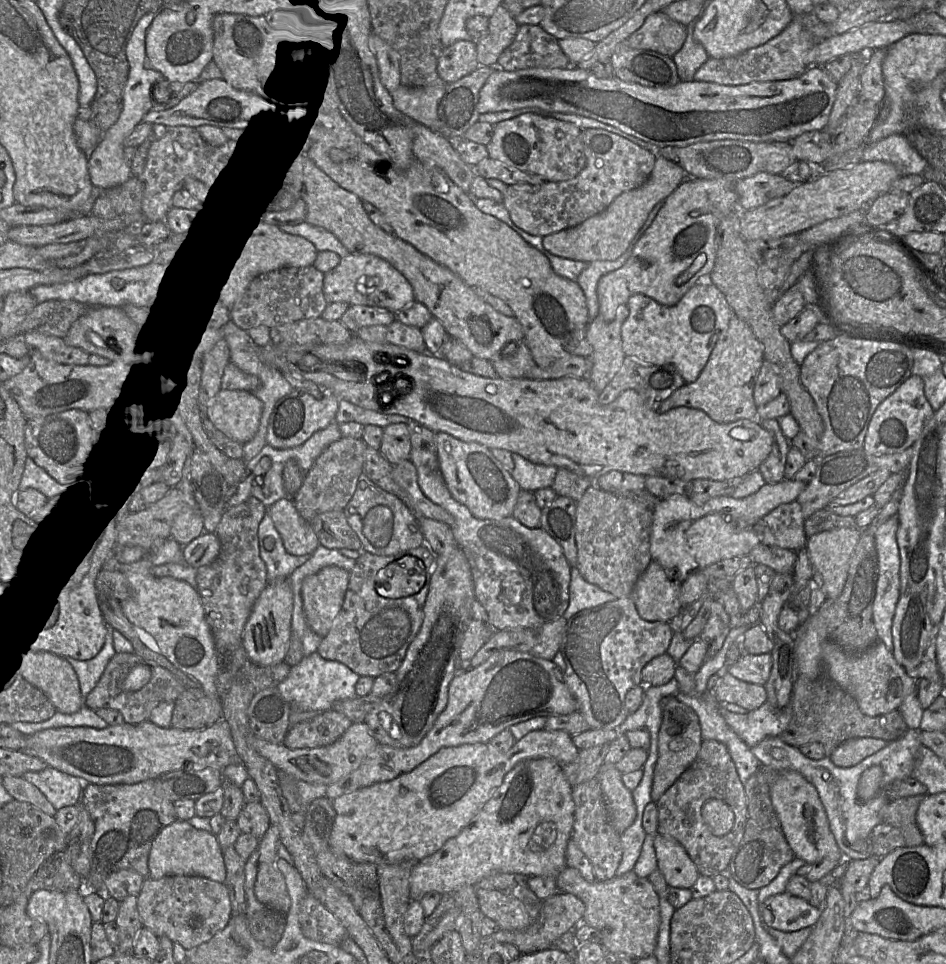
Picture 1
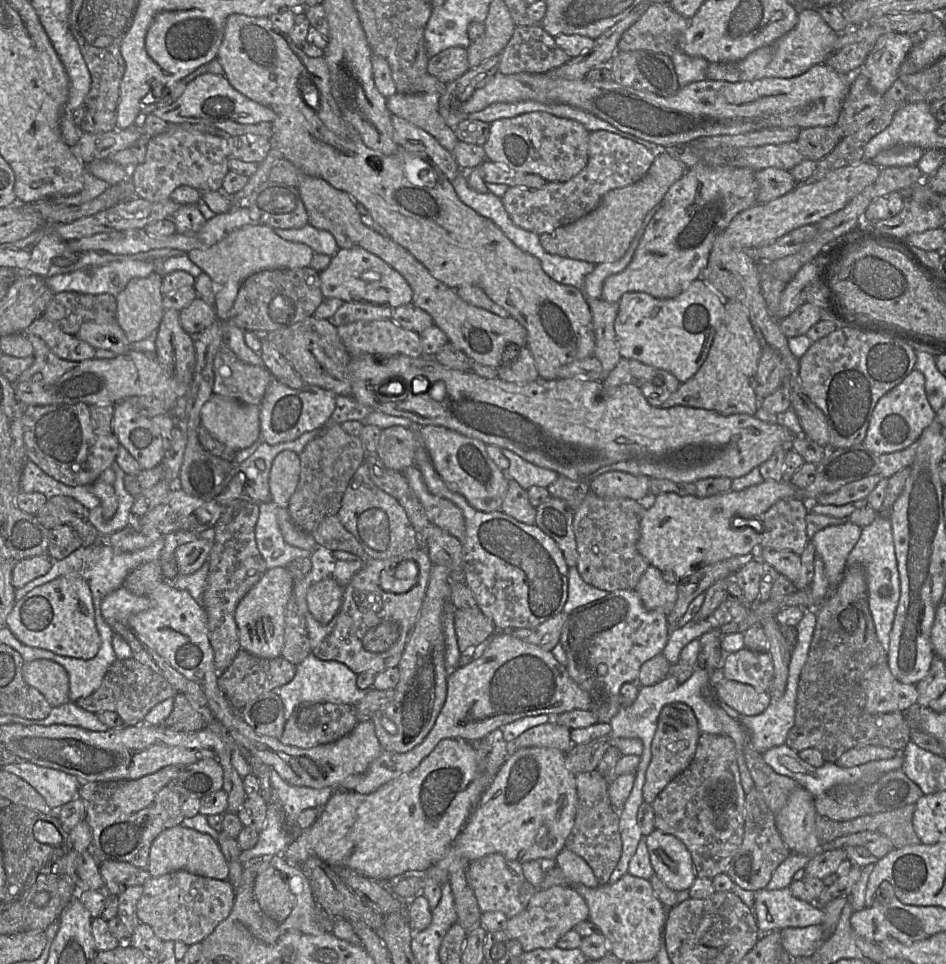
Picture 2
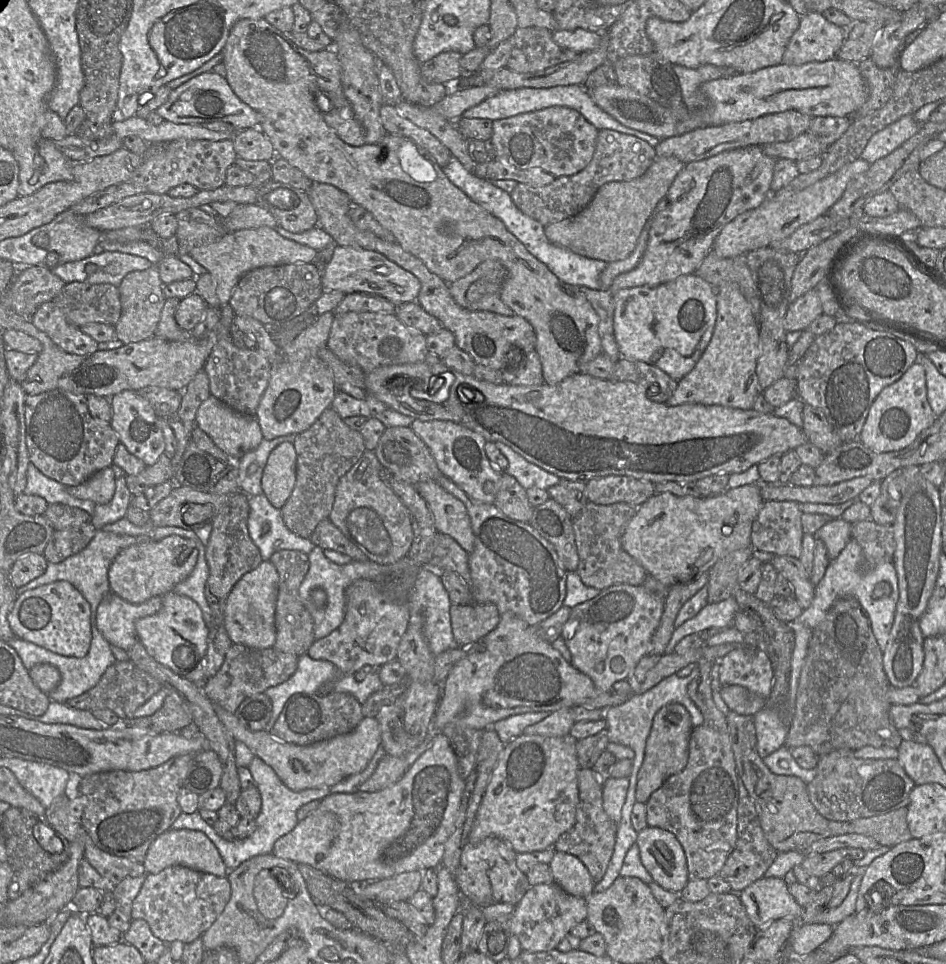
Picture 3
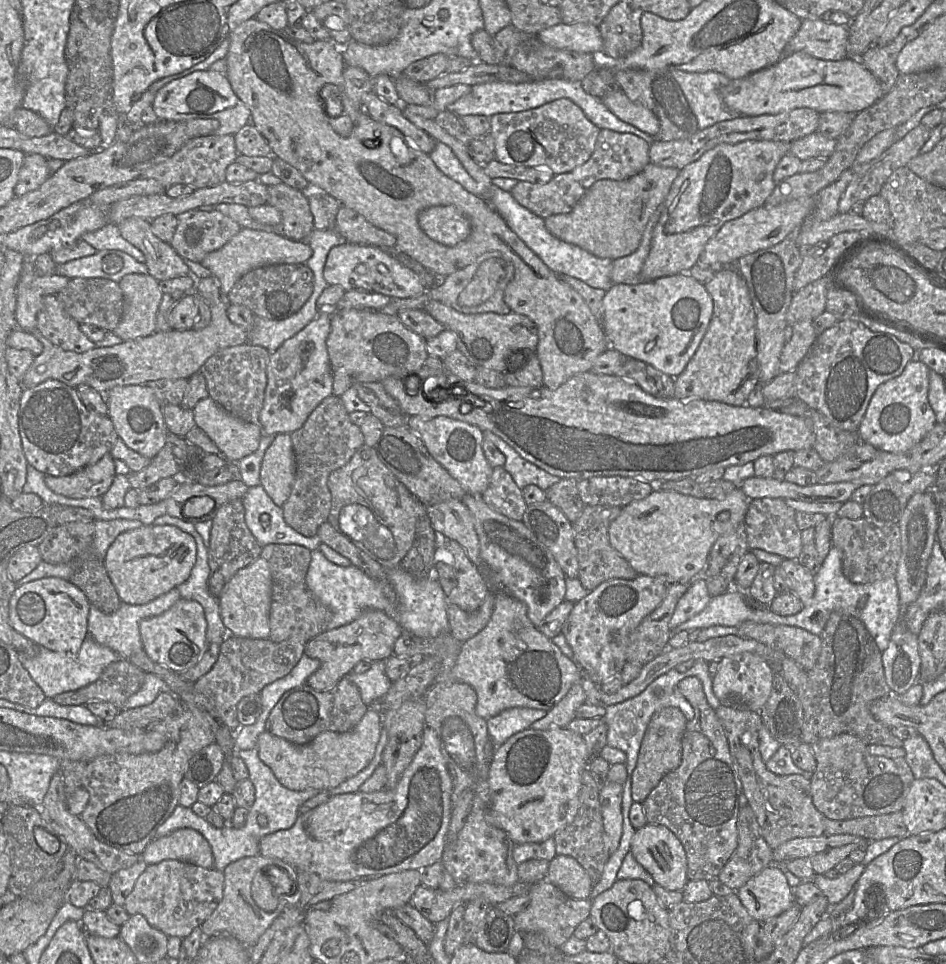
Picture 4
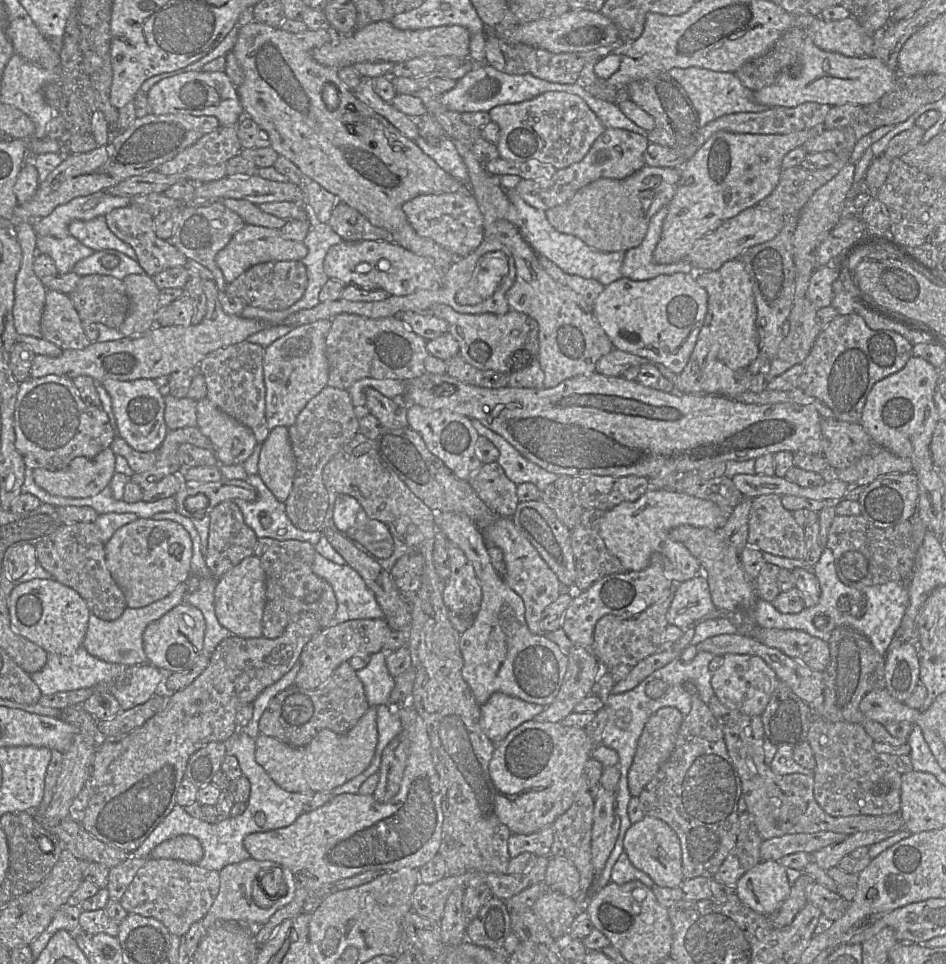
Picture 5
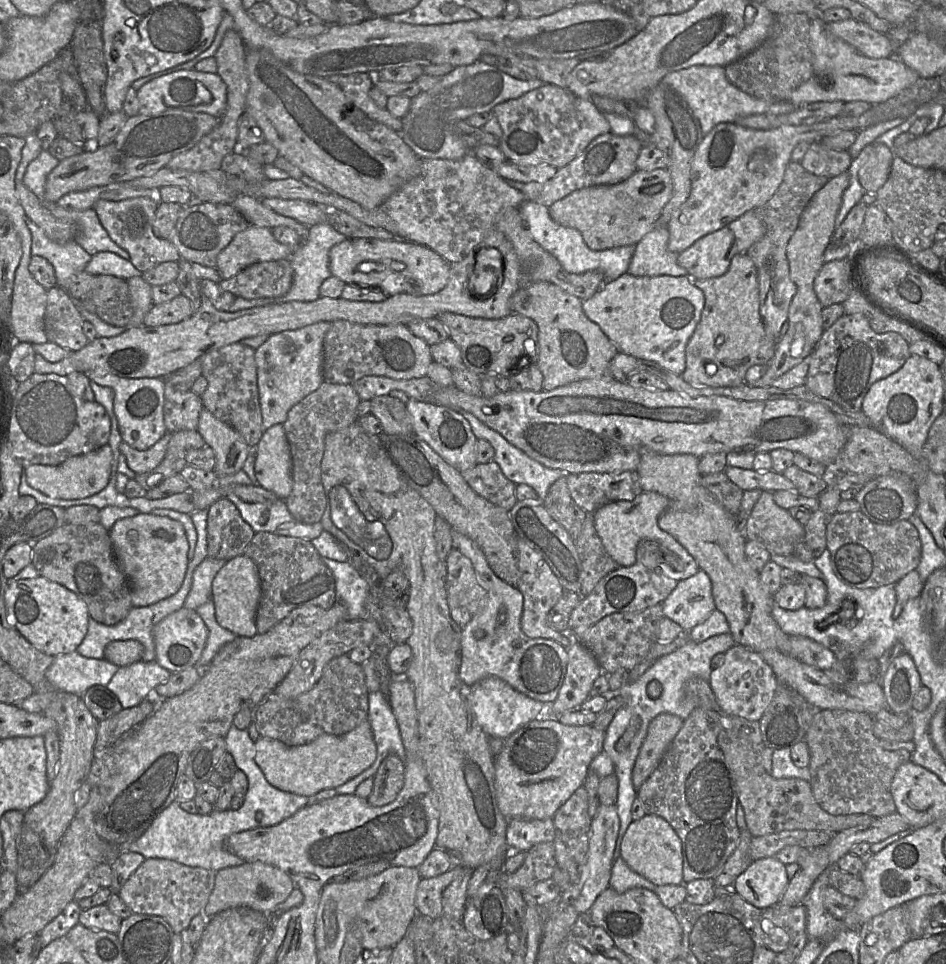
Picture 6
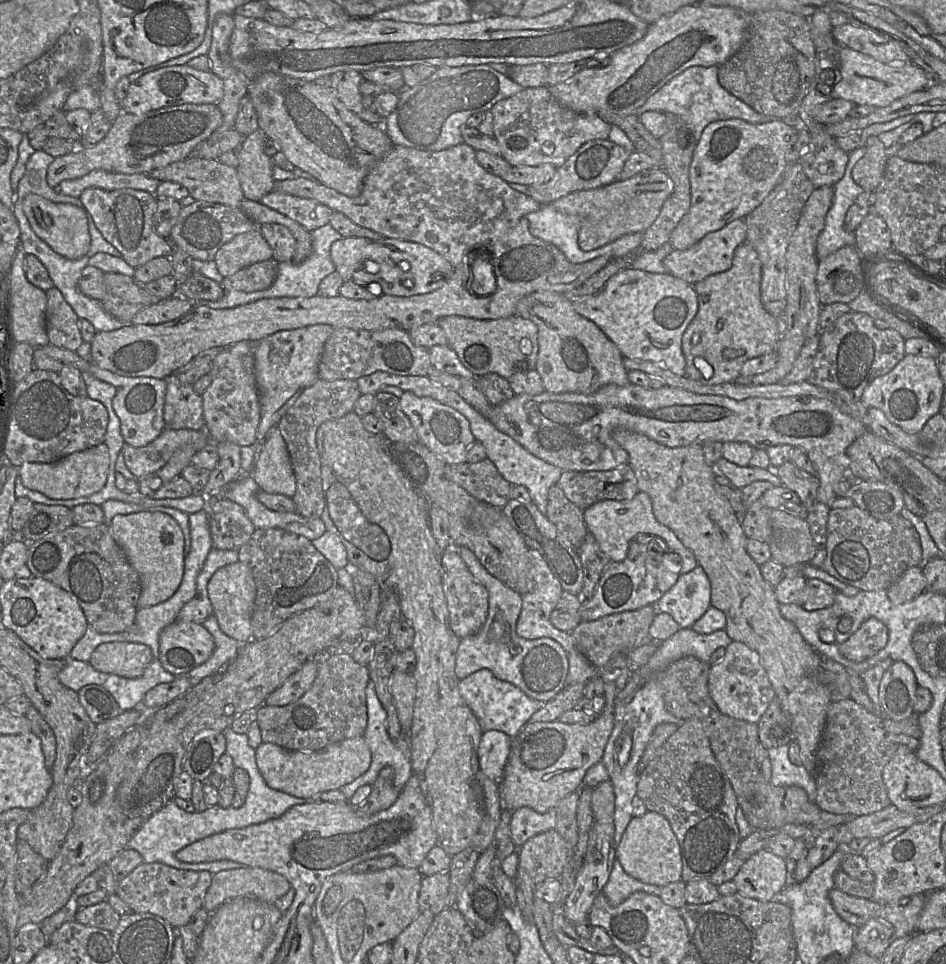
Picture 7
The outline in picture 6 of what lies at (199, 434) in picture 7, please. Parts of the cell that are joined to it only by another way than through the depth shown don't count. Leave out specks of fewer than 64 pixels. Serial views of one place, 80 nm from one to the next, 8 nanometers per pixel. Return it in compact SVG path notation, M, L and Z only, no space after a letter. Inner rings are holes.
M167 432L158 442L147 450L139 451L126 442L119 446L121 454L126 458L128 467L136 474L147 473L155 469L164 459L171 433Z

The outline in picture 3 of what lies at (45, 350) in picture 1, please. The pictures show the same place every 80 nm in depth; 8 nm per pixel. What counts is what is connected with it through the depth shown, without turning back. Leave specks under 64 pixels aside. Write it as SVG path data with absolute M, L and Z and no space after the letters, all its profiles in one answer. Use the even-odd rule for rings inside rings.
M52 300L42 303L30 320L67 353L82 356L97 351L98 343L83 333L80 327L68 323L61 309Z

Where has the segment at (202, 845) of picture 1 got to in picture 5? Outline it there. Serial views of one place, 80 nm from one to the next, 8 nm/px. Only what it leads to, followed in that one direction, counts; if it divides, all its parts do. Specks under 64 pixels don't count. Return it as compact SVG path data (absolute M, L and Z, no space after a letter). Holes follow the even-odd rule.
M179 835L158 844L150 853L152 859L174 859L189 864L198 864L203 857L203 848L192 835Z

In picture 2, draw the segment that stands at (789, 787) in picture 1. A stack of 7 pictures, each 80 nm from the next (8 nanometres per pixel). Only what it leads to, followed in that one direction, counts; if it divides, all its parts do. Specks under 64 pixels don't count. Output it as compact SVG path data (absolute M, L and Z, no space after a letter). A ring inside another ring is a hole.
M801 786L790 794L786 804L775 814L776 828L790 853L811 857L823 850L823 845L816 832L815 819L817 814L814 797Z

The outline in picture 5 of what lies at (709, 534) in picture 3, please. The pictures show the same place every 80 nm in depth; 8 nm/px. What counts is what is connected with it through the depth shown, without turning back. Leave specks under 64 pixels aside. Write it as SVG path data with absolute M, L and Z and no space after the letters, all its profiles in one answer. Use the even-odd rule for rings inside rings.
M650 488L636 501L625 501L605 511L600 522L600 536L608 550L619 558L626 571L645 569L654 552L663 555L664 573L675 584L694 578L702 572L698 560L681 543L669 537L669 531L681 525L722 529L732 507L720 507L714 502L673 489Z

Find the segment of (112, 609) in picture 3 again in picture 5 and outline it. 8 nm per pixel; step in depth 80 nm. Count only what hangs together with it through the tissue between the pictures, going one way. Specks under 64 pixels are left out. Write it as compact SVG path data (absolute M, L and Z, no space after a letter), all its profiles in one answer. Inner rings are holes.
M188 582L179 584L169 595L142 608L126 607L123 614L116 620L106 621L98 618L90 611L88 628L83 647L89 654L101 660L134 666L148 662L144 647L143 633L146 627L158 620L177 605L185 602L188 593Z

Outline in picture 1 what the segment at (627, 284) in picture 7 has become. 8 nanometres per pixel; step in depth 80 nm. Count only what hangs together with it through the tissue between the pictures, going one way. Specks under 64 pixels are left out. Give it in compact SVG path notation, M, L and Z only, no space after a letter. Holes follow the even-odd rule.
M708 277L691 287L674 306L663 306L643 294L634 294L629 298L627 307L629 315L621 327L625 355L643 364L672 365L686 384L699 377L734 315L724 295Z

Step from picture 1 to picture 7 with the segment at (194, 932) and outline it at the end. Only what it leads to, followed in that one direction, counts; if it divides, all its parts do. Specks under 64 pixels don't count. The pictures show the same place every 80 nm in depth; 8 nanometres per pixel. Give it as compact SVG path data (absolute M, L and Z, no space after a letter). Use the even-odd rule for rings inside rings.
M141 863L118 882L116 894L135 912L151 913L166 920L173 928L187 925L191 916L201 907L205 894L212 881L212 873L173 868L163 863Z

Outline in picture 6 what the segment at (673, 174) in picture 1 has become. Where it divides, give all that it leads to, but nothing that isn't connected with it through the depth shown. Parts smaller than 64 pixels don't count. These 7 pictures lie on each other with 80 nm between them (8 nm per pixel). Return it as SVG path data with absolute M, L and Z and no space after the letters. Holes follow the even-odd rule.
M667 169L637 170L626 180L613 185L599 185L575 190L548 207L558 224L577 229L591 250L636 245L650 232L670 200L673 184Z

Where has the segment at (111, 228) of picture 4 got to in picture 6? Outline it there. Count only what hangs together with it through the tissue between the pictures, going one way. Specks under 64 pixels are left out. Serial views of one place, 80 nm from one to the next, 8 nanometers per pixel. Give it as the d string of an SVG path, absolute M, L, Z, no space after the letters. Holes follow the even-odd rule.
M45 204L45 206L57 219L75 223L76 237L74 241L91 256L109 251L126 260L130 259L129 253L110 238L93 208L75 210L54 204Z

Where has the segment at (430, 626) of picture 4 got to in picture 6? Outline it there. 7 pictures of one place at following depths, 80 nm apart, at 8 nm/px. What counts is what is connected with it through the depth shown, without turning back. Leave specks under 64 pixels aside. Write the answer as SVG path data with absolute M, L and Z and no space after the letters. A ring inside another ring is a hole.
M326 557L322 560L334 576L337 600L346 608L346 620L364 620L365 604L370 596L368 582L349 560L344 563Z

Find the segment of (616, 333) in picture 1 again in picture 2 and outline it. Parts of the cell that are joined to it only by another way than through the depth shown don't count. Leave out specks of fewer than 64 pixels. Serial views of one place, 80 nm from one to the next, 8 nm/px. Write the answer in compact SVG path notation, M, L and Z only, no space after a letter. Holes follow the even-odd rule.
M587 298L587 300L592 313L594 356L602 365L605 379L622 358L614 327L619 302L609 303L602 298Z

